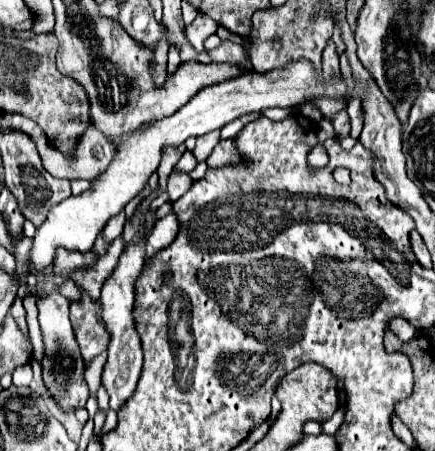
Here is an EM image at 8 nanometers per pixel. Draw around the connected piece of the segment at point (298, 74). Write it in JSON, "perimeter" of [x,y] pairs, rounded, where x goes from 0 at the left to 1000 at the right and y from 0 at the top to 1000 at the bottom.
{"perimeter":[[[706,133],[674,137],[655,155],[637,155],[618,164],[595,164],[595,160],[554,164],[545,173],[513,177],[503,186],[457,200],[398,257],[361,266],[343,284],[329,284],[301,297],[292,310],[278,310],[278,319],[269,324],[269,346],[205,421],[177,435],[159,435],[154,443],[117,461],[108,488],[85,506],[76,523],[76,550],[62,576],[62,608],[76,608],[76,599],[117,594],[126,581],[131,550],[149,550],[168,559],[205,559],[218,541],[218,528],[251,492],[251,483],[283,470],[283,461],[329,426],[343,390],[361,377],[370,359],[370,337],[379,328],[407,328],[439,302],[457,306],[476,293],[508,288],[517,275],[526,275],[531,266],[559,253],[595,248],[605,239],[628,239],[628,235],[674,239],[733,208],[752,208],[761,217],[784,222],[793,208],[793,182],[779,169],[775,177],[766,177],[766,186],[752,191],[738,169],[720,164],[720,146]]]}

